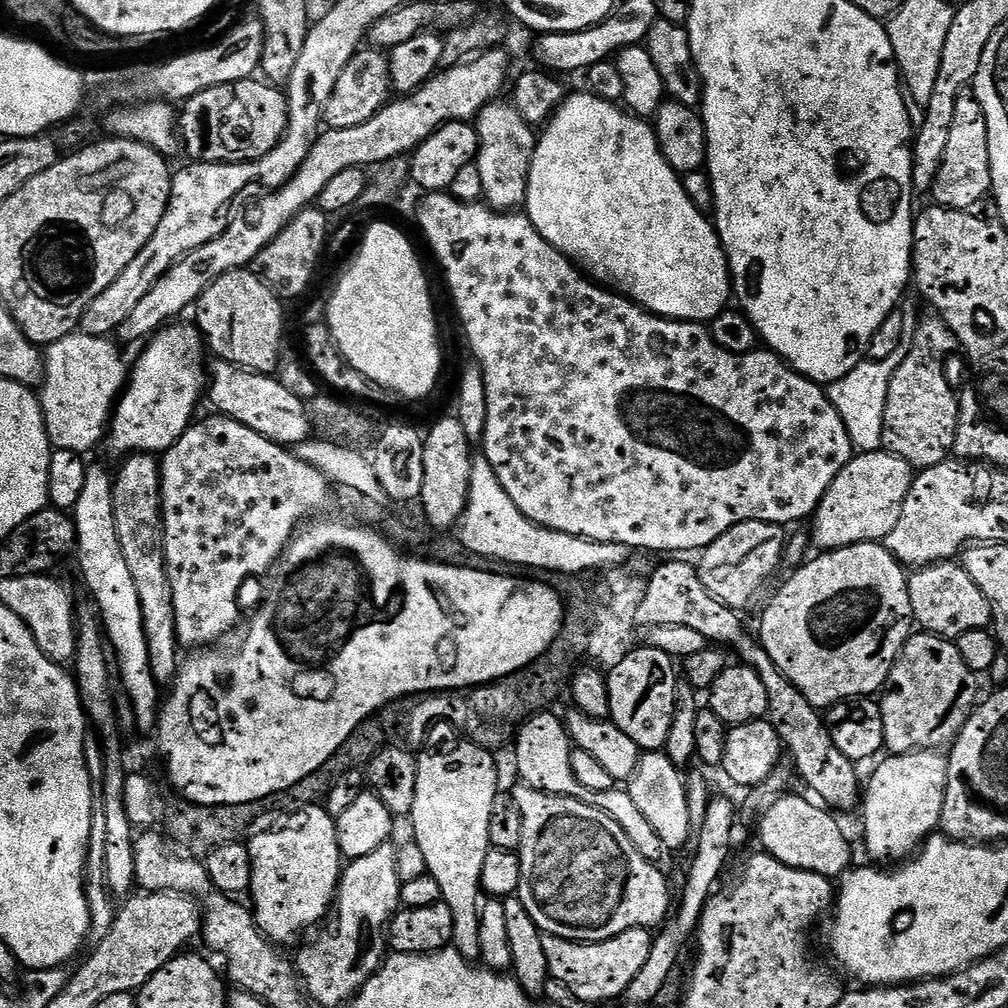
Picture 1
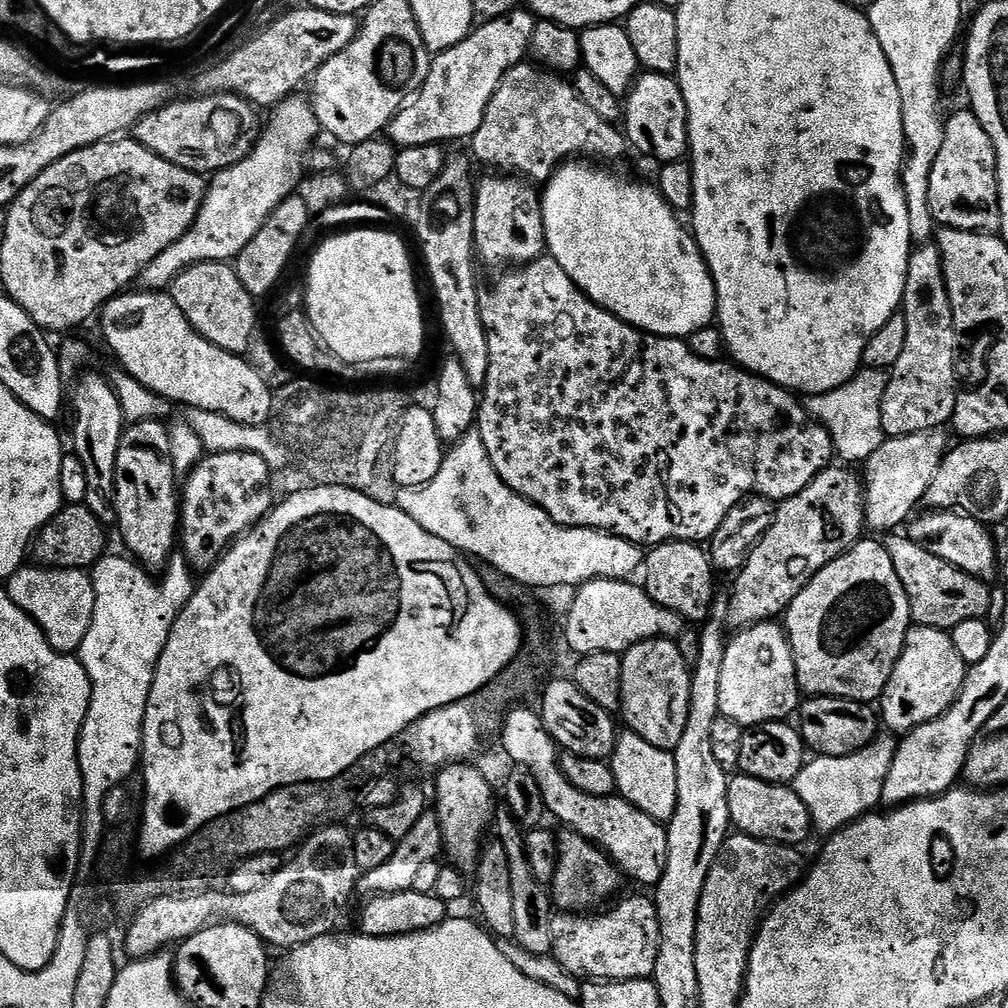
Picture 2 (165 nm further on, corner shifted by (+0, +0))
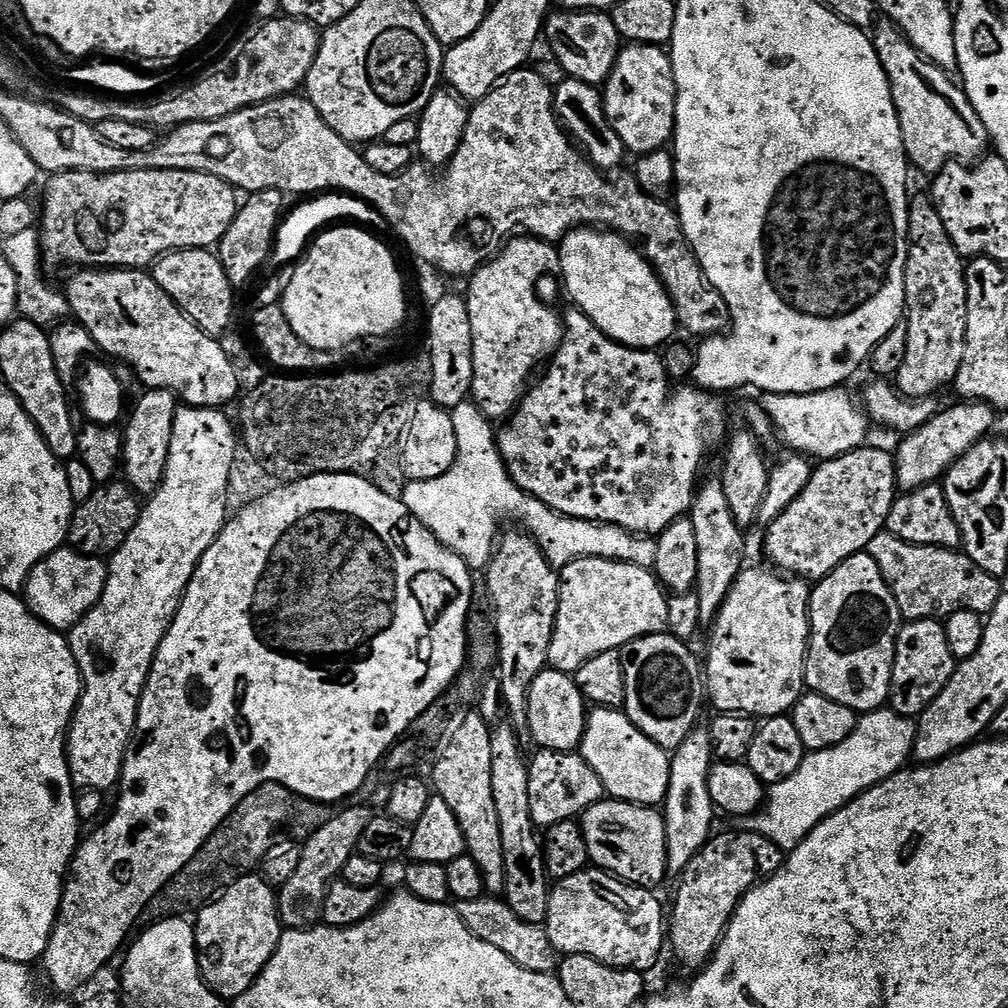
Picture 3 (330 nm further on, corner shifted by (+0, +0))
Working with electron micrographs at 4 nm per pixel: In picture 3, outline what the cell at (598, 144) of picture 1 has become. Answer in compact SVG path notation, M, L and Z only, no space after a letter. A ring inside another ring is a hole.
M585 226L569 232L559 245L558 251L563 291L566 296L568 292L569 298L576 303L573 305L584 312L590 322L594 322L594 326L598 326L598 330L605 332L610 339L626 345L627 348L656 350L667 345L675 337L672 335L678 332L678 321L670 294L665 290L660 275L653 270L652 263L631 240L617 236L614 232Z

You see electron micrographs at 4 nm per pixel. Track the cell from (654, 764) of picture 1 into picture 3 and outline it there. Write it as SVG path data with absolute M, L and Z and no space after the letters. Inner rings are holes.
M593 707L588 713L588 729L578 749L589 766L598 774L605 793L611 799L645 806L663 805L670 786L670 756L658 747L630 718L615 708Z

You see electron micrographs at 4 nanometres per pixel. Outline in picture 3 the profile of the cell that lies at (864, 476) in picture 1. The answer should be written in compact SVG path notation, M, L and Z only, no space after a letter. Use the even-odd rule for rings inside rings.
M980 400L971 402L956 402L953 408L937 411L926 426L907 433L900 444L900 449L895 449L896 482L901 489L911 490L921 488L927 484L935 484L943 477L944 473L956 461L967 454L979 440L985 439L988 432L996 424L998 413L996 409Z

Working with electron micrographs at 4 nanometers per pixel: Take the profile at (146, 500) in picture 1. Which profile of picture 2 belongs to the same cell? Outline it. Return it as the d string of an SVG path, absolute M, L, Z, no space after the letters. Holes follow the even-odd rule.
M159 420L129 423L118 446L114 524L120 527L120 536L129 548L131 559L149 570L167 568L178 548L180 496L176 479L178 473L172 460L168 428Z

